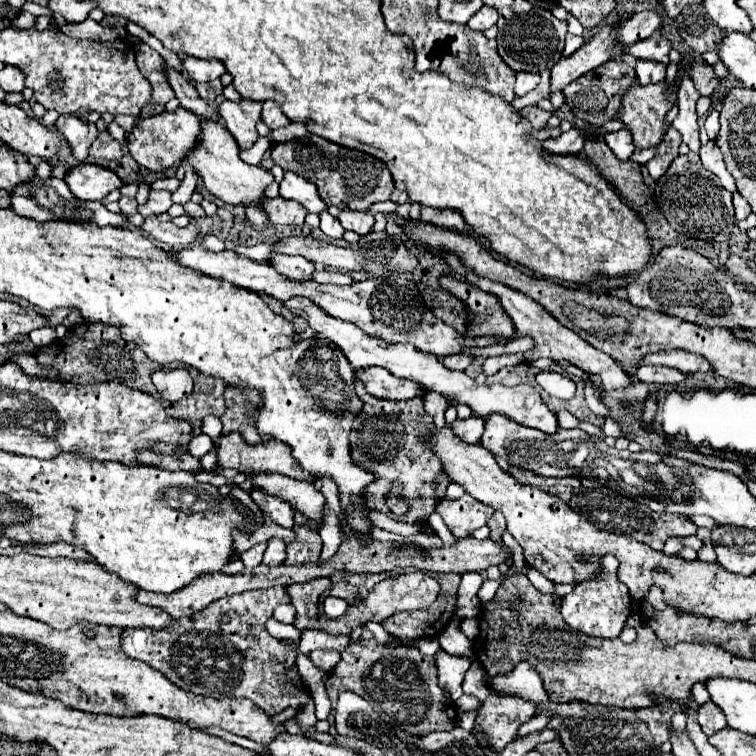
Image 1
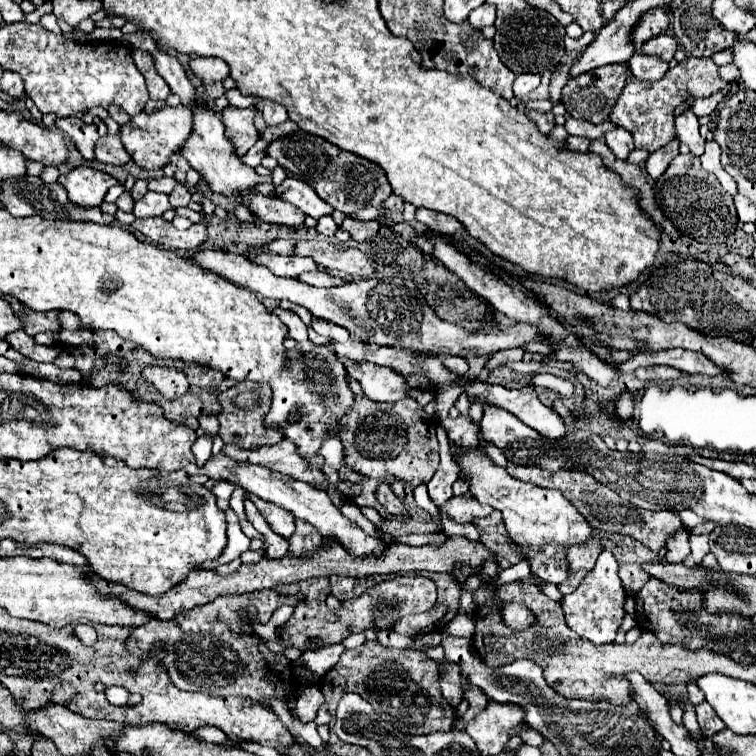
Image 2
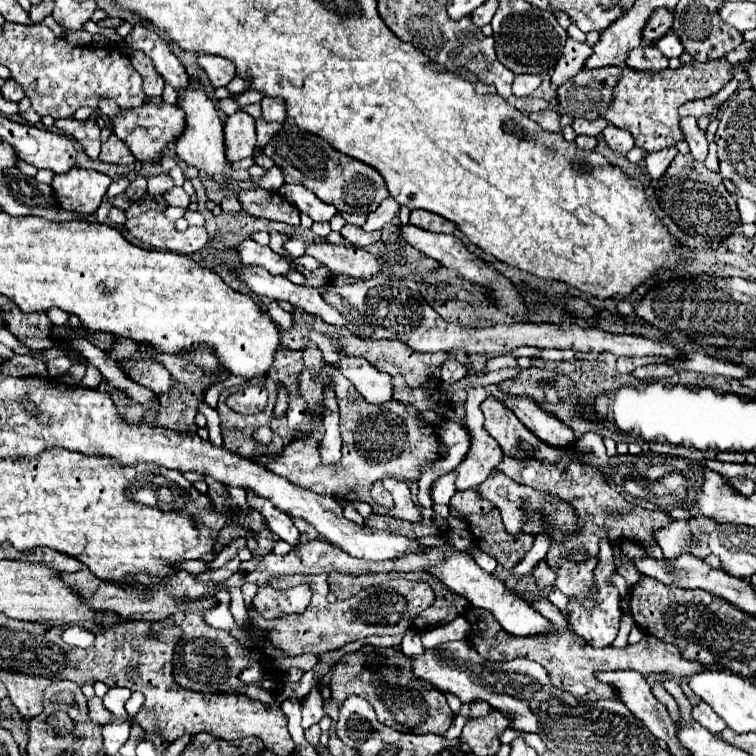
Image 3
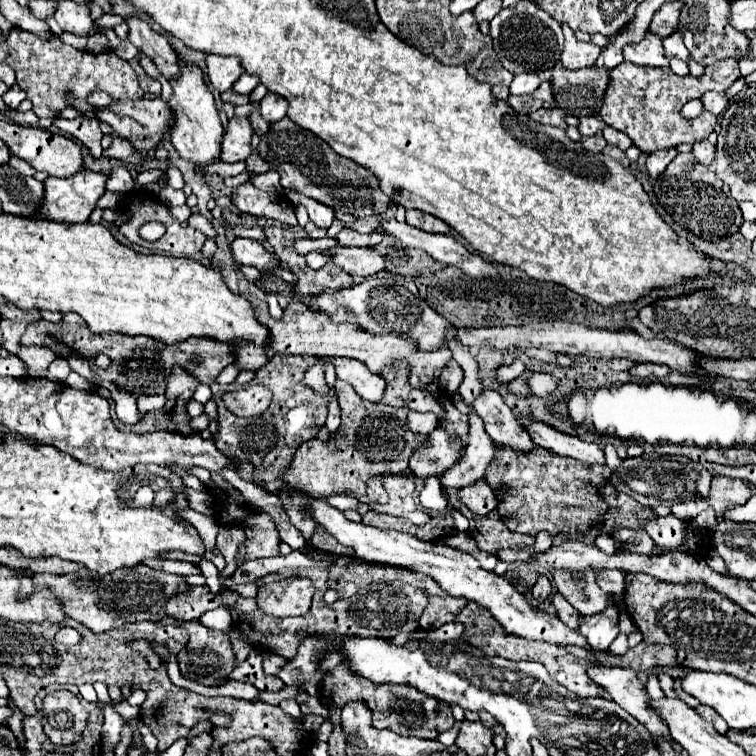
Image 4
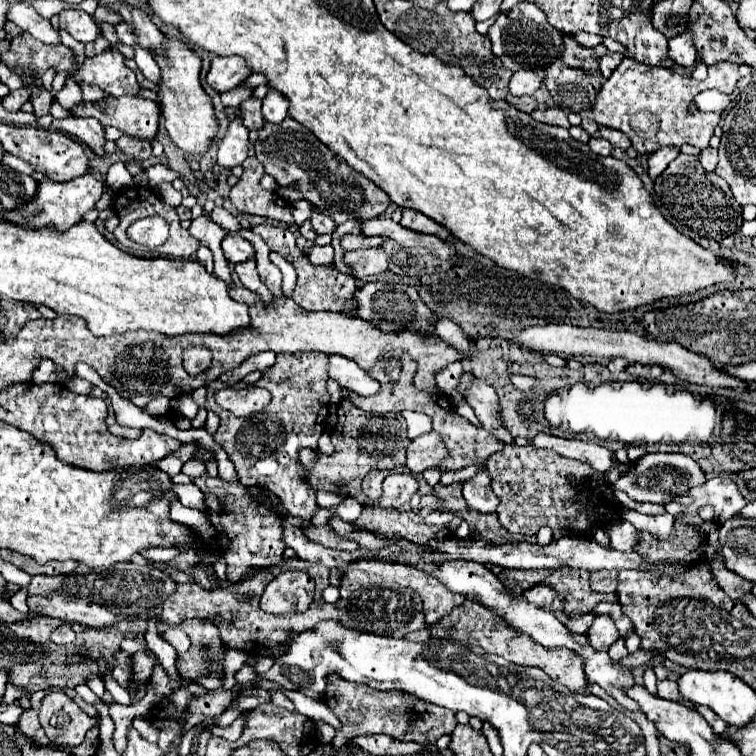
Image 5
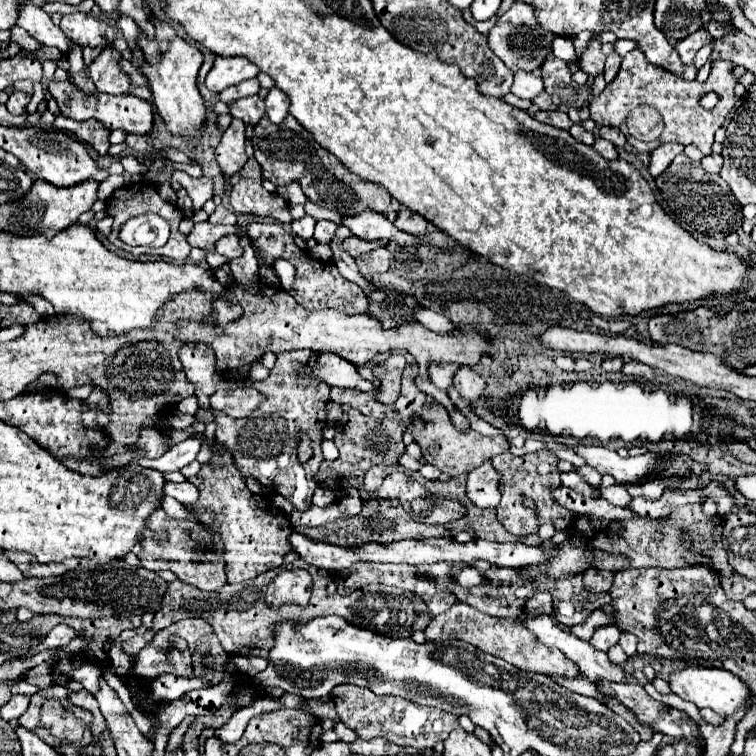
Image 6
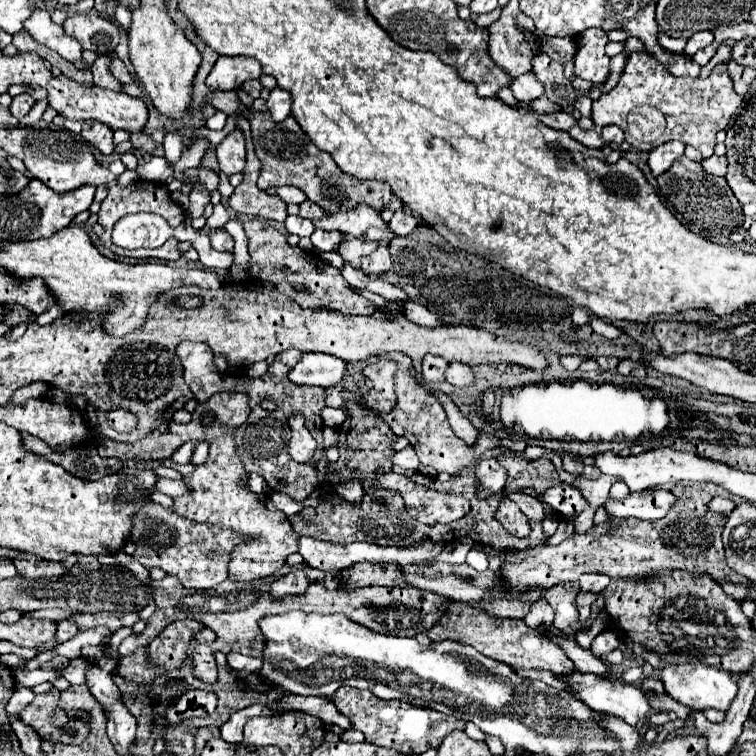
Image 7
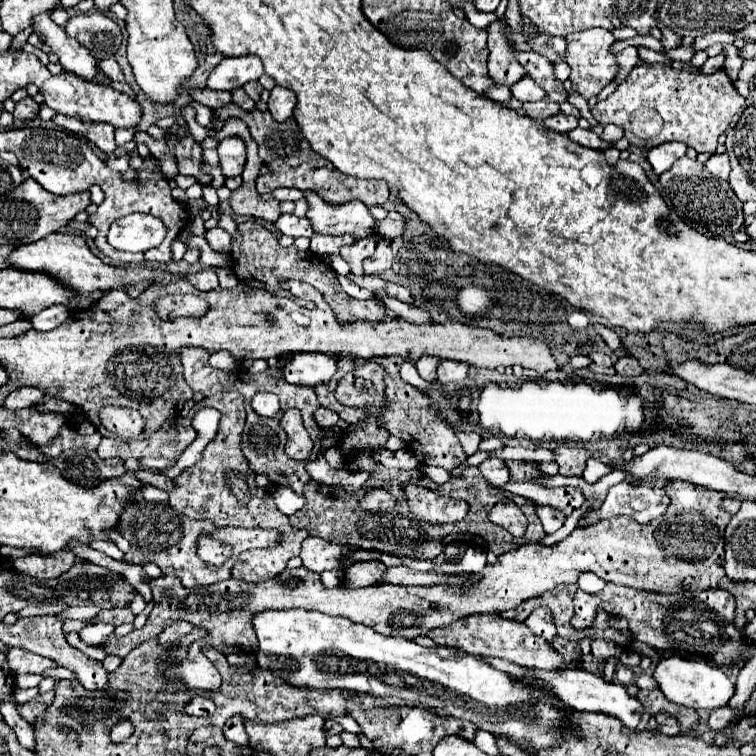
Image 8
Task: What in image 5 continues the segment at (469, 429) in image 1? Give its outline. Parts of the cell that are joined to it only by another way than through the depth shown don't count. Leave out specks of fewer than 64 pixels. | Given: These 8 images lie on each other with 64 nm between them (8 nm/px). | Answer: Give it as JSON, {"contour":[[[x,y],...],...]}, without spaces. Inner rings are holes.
{"contour":[[[428,432],[424,436],[418,436],[410,446],[406,454],[406,468],[414,474],[424,472],[426,468],[438,468],[440,458],[446,456],[446,448],[442,446],[442,438],[438,438],[434,432]]]}

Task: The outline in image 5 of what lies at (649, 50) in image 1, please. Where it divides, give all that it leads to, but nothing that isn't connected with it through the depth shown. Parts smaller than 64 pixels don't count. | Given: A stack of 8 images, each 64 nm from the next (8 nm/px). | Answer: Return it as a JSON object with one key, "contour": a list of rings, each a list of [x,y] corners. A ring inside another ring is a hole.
{"contour":[[[680,34],[676,38],[670,38],[670,58],[674,58],[676,64],[680,66],[686,66],[686,68],[692,68],[694,64],[694,56],[696,56],[696,48],[694,48],[694,42],[690,38],[690,34]]]}

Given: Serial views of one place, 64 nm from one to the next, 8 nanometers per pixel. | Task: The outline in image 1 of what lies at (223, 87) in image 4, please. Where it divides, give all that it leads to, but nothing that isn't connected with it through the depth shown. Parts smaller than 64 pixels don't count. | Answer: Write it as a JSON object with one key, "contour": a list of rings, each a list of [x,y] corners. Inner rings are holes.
{"contour":[[[192,56],[184,58],[184,70],[188,72],[192,82],[210,82],[226,72],[224,64],[218,60],[200,60]]]}

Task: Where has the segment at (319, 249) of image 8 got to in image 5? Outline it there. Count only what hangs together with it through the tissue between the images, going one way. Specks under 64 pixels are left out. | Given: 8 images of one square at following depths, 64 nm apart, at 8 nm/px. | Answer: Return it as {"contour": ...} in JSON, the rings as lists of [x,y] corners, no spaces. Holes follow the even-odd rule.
{"contour":[[[312,212],[310,220],[312,220],[312,226],[314,226],[316,234],[332,234],[332,232],[336,230],[336,224],[334,224],[334,220],[332,220],[330,216],[324,216],[324,214],[320,214],[320,212]]]}

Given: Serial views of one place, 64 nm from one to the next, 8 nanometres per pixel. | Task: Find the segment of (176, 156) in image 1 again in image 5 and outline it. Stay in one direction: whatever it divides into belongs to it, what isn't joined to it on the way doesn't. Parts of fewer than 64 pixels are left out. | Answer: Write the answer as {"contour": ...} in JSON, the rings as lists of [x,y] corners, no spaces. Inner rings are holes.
{"contour":[[[104,96],[98,102],[82,100],[70,112],[82,118],[98,118],[104,126],[114,126],[140,140],[152,140],[160,120],[160,106],[142,96]]]}

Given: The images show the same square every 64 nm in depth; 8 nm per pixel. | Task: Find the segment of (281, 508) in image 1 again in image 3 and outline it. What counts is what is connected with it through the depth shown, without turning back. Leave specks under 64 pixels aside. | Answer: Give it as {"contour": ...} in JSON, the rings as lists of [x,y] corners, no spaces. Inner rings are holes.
{"contour":[[[248,496],[248,506],[254,508],[254,510],[258,510],[264,516],[264,520],[268,522],[268,526],[274,530],[274,534],[280,540],[288,542],[290,546],[298,546],[300,532],[294,528],[294,524],[292,524],[292,520],[290,520],[288,514],[284,514],[270,500],[264,500],[260,496]]]}

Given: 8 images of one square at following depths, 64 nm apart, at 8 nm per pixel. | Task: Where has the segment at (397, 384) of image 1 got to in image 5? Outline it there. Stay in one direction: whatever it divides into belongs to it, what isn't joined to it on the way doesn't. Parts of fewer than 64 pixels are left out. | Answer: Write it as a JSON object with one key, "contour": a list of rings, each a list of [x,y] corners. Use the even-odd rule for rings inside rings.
{"contour":[[[330,356],[328,360],[328,376],[336,380],[340,386],[360,394],[360,396],[372,396],[380,390],[380,384],[368,376],[356,362],[350,362],[342,356]]]}

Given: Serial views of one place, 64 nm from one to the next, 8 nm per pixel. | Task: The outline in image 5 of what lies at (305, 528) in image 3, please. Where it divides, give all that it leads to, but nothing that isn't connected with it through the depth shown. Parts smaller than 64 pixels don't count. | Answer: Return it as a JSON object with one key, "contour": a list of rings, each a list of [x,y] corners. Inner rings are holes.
{"contour":[[[318,352],[278,354],[276,364],[256,382],[260,388],[266,388],[272,394],[272,400],[262,412],[246,418],[238,418],[222,410],[214,402],[214,388],[206,386],[206,410],[220,416],[220,428],[214,434],[214,440],[230,456],[240,482],[244,486],[258,486],[276,494],[292,516],[302,518],[304,526],[310,524],[308,520],[318,506],[314,488],[306,482],[306,468],[298,462],[298,450],[304,446],[318,450],[318,438],[328,420],[330,392],[326,388],[326,360],[328,356]]]}

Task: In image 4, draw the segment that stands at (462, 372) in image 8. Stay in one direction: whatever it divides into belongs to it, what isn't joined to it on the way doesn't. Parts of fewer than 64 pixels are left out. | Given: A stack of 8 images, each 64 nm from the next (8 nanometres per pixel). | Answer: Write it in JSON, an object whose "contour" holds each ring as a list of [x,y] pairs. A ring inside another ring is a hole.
{"contour":[[[484,388],[472,406],[482,418],[484,430],[496,444],[512,446],[520,452],[534,448],[534,442],[530,442],[530,434],[522,426],[518,426],[512,410],[504,404],[502,396],[496,390]]]}

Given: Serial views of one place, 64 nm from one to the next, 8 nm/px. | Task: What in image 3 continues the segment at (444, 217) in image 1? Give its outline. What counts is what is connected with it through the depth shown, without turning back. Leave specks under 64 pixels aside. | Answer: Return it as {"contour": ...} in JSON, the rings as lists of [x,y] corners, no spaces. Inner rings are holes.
{"contour":[[[412,210],[410,222],[414,226],[420,226],[420,228],[430,230],[430,232],[440,232],[440,234],[452,234],[456,230],[456,226],[452,222],[446,222],[446,220],[442,220],[442,216],[430,214],[426,210]]]}

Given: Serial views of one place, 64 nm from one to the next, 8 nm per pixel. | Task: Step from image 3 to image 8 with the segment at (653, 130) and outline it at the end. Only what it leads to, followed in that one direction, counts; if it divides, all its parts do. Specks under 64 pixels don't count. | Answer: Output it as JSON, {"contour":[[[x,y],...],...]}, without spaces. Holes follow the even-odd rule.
{"contour":[[[638,64],[626,82],[622,82],[614,94],[610,94],[606,100],[598,102],[592,108],[594,118],[600,122],[600,126],[616,124],[622,126],[626,132],[626,138],[636,144],[644,146],[644,140],[636,138],[630,132],[630,114],[642,106],[656,110],[664,126],[658,136],[648,140],[648,146],[658,146],[664,142],[684,142],[688,148],[694,148],[696,152],[714,152],[718,146],[720,134],[728,128],[732,116],[744,108],[744,98],[734,90],[732,80],[724,70],[718,70],[710,76],[706,74],[688,74],[688,72],[676,72],[668,64]]]}

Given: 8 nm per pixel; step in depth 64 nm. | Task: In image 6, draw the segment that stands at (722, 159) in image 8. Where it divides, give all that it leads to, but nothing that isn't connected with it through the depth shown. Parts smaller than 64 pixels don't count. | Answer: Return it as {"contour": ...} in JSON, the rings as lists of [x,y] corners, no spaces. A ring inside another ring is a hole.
{"contour":[[[710,154],[710,156],[702,158],[702,166],[706,172],[720,172],[722,164],[724,164],[724,160],[720,154]]]}

